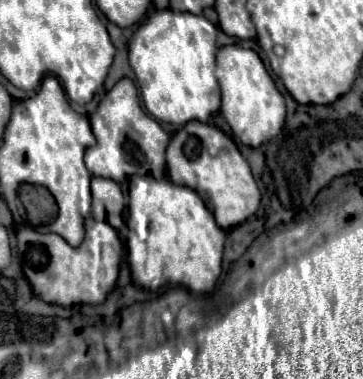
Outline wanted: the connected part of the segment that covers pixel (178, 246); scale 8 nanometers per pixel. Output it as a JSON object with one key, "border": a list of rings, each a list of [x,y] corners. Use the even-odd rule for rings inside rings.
{"border":[[[134,175],[129,183],[129,215],[127,226],[129,229],[129,266],[131,277],[135,285],[145,289],[157,289],[157,281],[147,277],[147,251],[151,259],[159,259],[163,265],[163,286],[181,285],[195,293],[209,293],[213,291],[219,275],[221,275],[221,261],[223,261],[223,247],[225,247],[225,231],[219,229],[215,223],[213,213],[205,207],[203,199],[187,187],[179,187],[169,179],[156,180],[151,176]]]}

